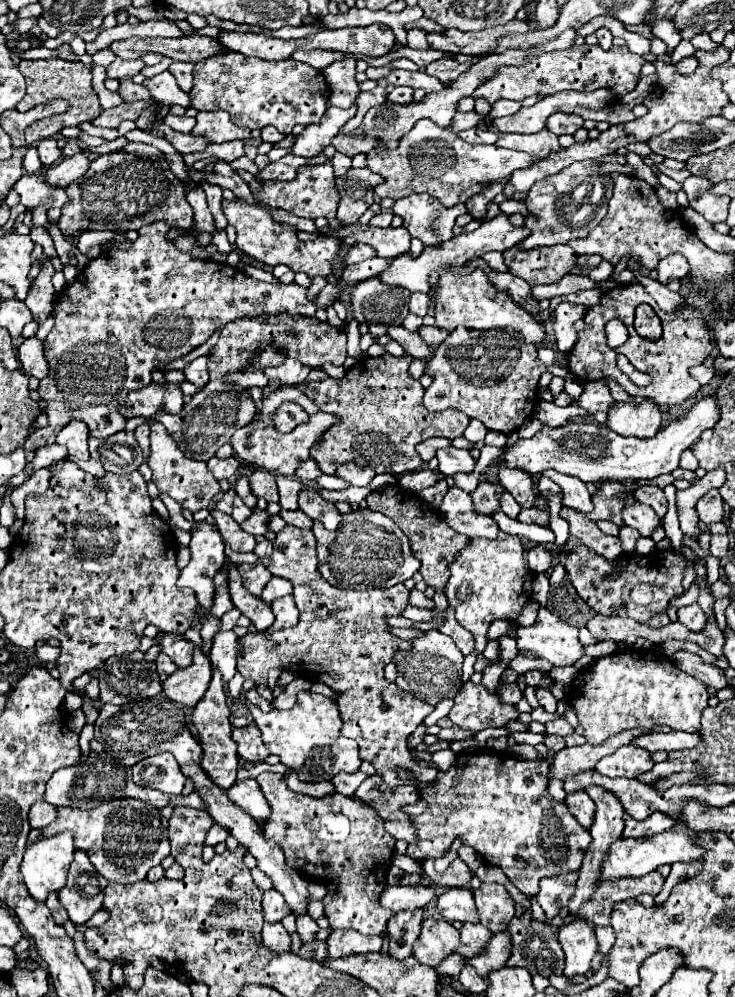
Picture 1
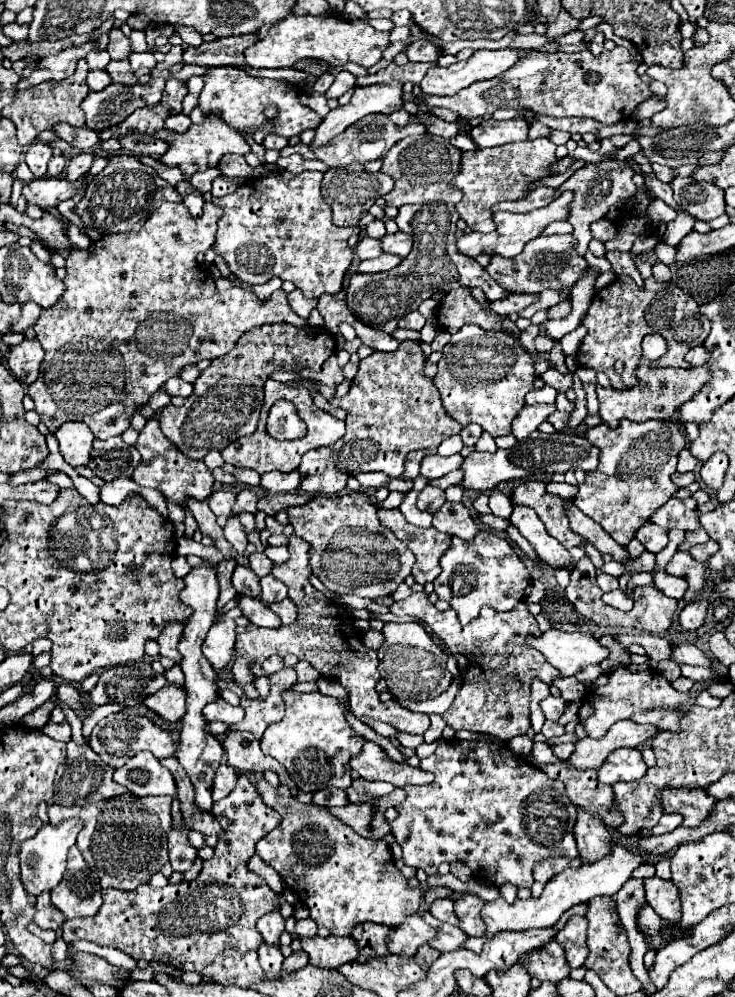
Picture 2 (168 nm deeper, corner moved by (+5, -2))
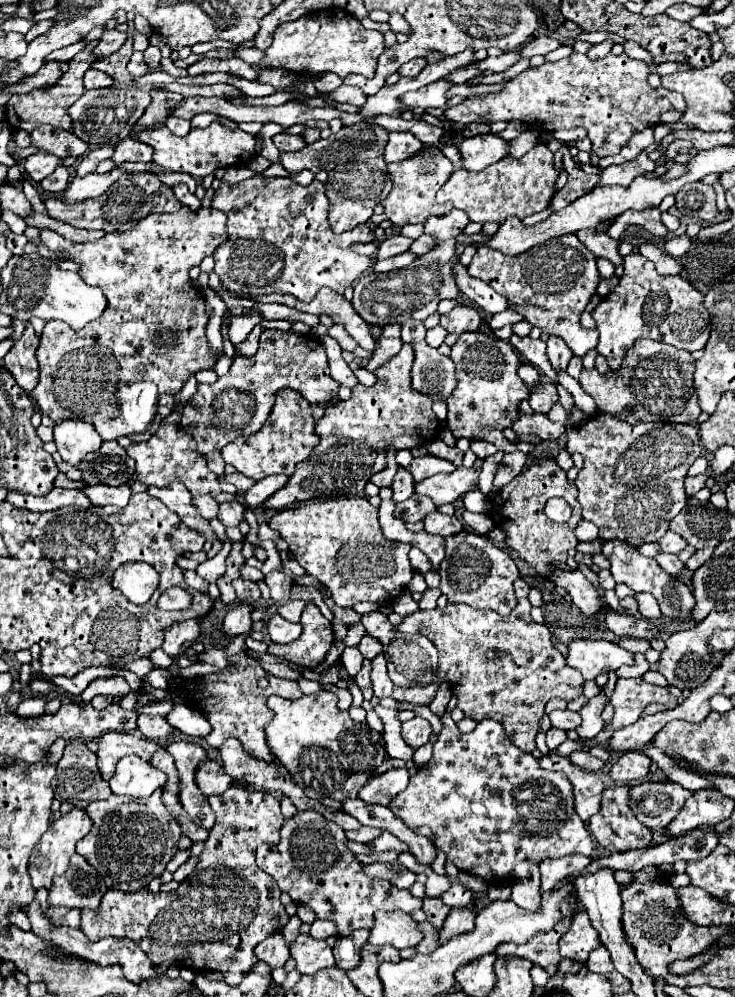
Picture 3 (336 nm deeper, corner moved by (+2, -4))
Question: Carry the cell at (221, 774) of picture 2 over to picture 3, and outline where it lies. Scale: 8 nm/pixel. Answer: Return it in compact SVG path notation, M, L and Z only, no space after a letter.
M206 760L196 770L196 784L204 796L212 796L228 790L232 784L232 778L224 774L222 766L216 760Z

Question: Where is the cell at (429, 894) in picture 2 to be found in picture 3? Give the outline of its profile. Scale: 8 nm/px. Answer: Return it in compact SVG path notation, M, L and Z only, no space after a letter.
M454 882L454 884L450 886L450 890L444 892L440 898L442 898L442 902L444 902L446 906L450 906L450 908L466 908L466 906L474 904L472 890L468 890L466 886L462 886L462 884L458 884L458 882Z

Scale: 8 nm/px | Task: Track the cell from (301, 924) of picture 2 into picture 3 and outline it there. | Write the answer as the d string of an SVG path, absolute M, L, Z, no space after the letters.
M316 920L310 928L310 936L316 940L326 940L330 936L338 936L338 930L330 920Z

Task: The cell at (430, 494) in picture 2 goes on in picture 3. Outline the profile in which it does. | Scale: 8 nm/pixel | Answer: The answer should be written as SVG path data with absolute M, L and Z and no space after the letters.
M412 494L408 500L396 504L396 518L400 518L402 522L418 522L422 520L426 514L434 512L434 504L430 502L430 498L426 496L418 496L418 494Z

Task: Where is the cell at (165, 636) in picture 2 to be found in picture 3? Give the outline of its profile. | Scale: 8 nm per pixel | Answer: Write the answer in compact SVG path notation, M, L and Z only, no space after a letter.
M184 620L184 622L174 622L170 630L166 630L166 638L162 644L162 650L170 656L178 656L184 646L196 642L200 636L200 624L198 620Z

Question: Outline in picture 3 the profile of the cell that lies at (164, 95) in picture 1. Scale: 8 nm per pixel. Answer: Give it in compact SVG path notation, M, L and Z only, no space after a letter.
M144 86L140 90L128 90L128 88L102 88L102 90L88 90L82 94L74 106L70 106L68 114L74 122L72 132L82 138L84 142L96 146L104 144L118 144L120 140L130 136L130 128L140 120L144 110L150 104L150 92L152 86Z

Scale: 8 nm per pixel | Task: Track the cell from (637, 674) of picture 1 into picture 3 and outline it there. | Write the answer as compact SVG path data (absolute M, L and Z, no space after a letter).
M620 678L616 682L616 694L612 694L610 702L616 708L614 720L610 724L614 730L634 724L644 712L644 708L652 702L660 702L666 708L676 708L678 704L676 698L666 688L652 686L642 678L628 678L628 680Z

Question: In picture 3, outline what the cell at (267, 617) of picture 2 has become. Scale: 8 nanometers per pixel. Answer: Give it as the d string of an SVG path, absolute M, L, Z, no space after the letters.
M274 614L274 616L268 620L268 636L270 636L272 642L276 642L276 644L290 644L290 642L294 642L300 634L302 634L302 626L300 626L300 624L286 622L280 614Z

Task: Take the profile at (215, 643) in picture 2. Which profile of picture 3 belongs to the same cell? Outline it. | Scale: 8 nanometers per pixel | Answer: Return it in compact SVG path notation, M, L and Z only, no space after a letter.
M250 604L232 606L222 622L224 634L228 634L228 636L248 634L252 630L252 610L254 610L254 606L250 606Z

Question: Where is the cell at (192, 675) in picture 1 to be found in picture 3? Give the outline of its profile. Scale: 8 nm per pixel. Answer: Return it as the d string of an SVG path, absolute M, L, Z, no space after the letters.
M138 716L138 730L144 738L148 740L158 740L158 738L164 738L168 736L174 728L166 722L164 716Z

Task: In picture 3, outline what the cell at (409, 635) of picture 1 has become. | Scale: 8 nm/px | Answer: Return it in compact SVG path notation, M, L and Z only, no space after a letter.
M366 634L366 636L360 640L358 650L362 652L362 656L364 656L364 658L372 660L372 658L382 650L382 644L380 644L376 638L372 638L372 636L368 636L368 634Z

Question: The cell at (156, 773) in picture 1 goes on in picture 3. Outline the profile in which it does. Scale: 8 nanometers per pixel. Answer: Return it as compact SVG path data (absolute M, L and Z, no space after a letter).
M138 756L122 758L110 780L110 788L114 794L132 798L148 798L156 788L162 788L164 784L166 774L140 760Z

